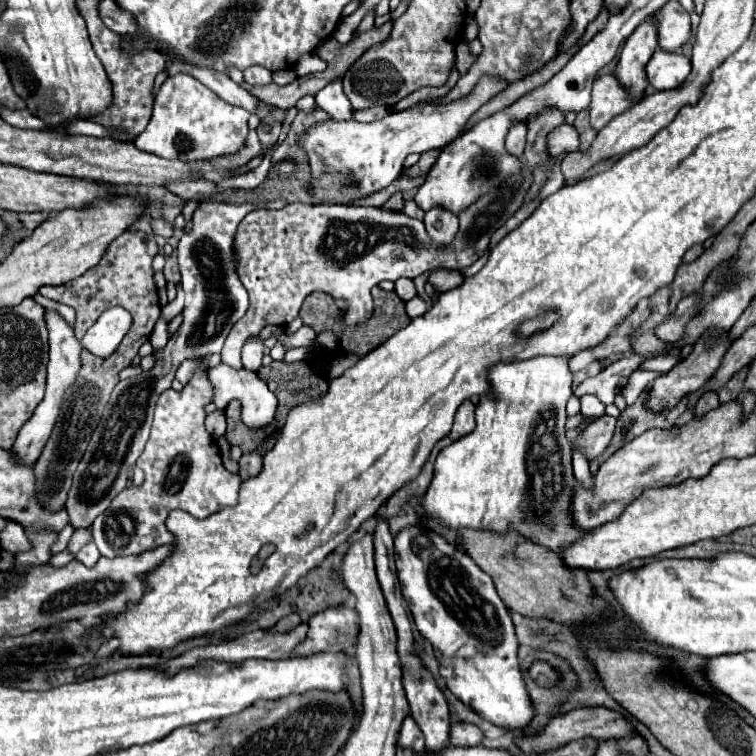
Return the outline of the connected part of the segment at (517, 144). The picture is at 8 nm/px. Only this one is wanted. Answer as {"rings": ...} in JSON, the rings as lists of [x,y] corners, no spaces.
{"rings":[[[517,124],[509,130],[507,142],[505,142],[505,150],[511,156],[521,156],[525,150],[525,136],[527,136],[527,128],[523,124]]]}

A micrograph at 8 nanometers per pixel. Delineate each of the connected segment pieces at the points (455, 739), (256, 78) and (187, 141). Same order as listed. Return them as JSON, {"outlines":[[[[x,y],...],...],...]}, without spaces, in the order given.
{"outlines":[[[[453,720],[451,724],[451,744],[453,746],[479,746],[483,738],[485,736],[479,730],[479,726],[461,722],[461,720]]],[[[251,66],[247,70],[243,70],[243,76],[245,76],[245,82],[249,84],[259,84],[259,86],[265,86],[271,82],[271,72],[263,66]]],[[[187,74],[167,78],[157,92],[153,118],[145,132],[135,138],[139,150],[159,154],[159,158],[179,158],[183,162],[209,160],[237,152],[247,138],[247,110],[223,102],[215,92]]]]}

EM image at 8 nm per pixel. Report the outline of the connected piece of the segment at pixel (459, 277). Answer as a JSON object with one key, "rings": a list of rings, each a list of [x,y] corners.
{"rings":[[[435,270],[429,274],[427,282],[437,290],[437,292],[447,292],[453,290],[455,286],[461,286],[465,280],[463,272],[459,270]]]}

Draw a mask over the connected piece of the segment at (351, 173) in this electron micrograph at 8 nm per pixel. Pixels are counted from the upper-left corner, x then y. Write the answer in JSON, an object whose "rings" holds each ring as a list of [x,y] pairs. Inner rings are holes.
{"rings":[[[485,76],[467,98],[445,106],[415,104],[409,110],[389,114],[383,120],[369,124],[361,124],[355,120],[339,122],[333,118],[317,122],[297,138],[297,144],[307,154],[307,162],[311,166],[313,198],[321,204],[351,204],[353,200],[367,198],[387,188],[401,174],[405,156],[447,146],[455,136],[459,136],[471,114],[479,110],[485,102],[489,102],[495,94],[499,94],[503,86],[503,80]]]}

